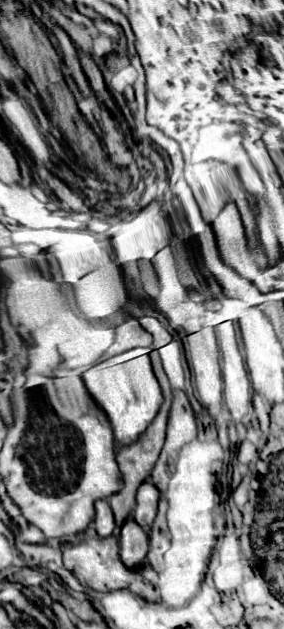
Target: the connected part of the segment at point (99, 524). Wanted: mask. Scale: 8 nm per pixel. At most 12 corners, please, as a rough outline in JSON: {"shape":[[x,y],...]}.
{"shape":[[108,501],[96,503],[96,531],[100,537],[116,529]]}

